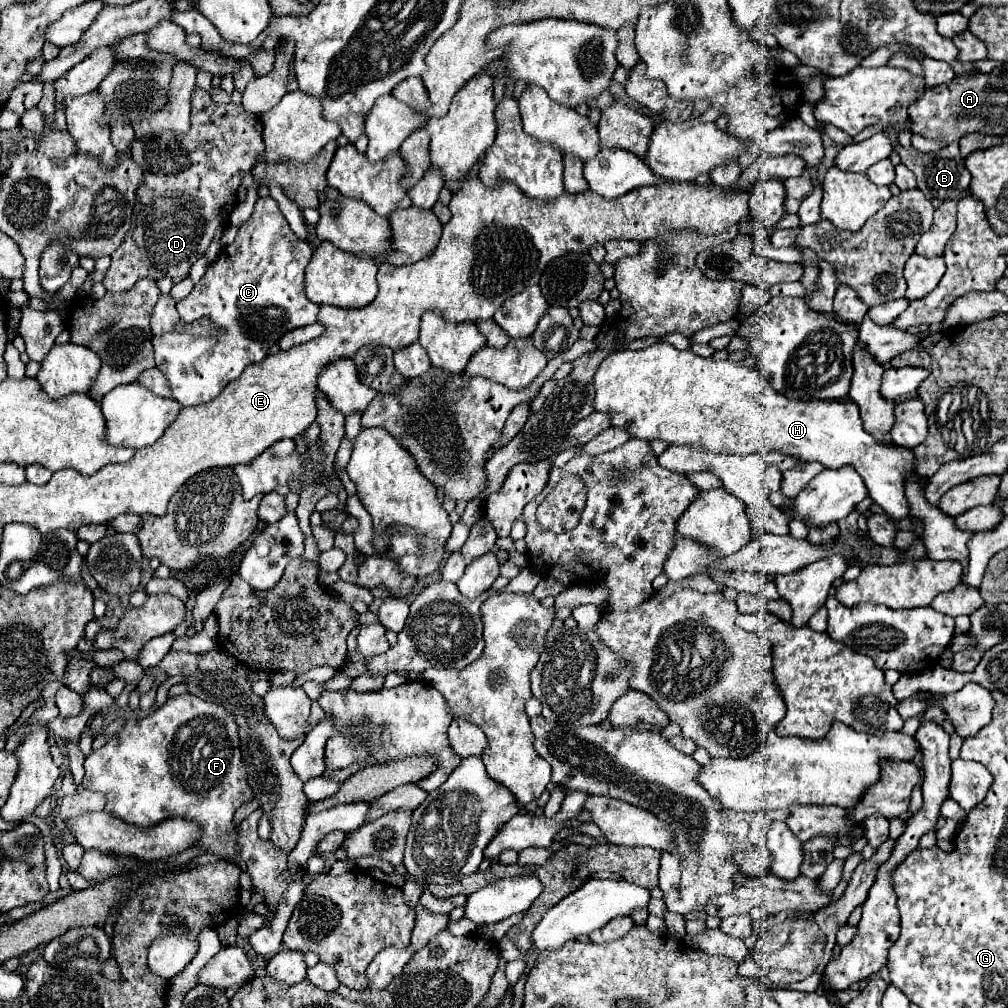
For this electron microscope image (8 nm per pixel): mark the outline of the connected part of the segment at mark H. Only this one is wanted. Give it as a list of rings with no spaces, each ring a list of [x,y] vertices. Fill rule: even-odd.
[[[654,343],[646,349],[614,351],[598,367],[594,375],[596,399],[594,411],[610,415],[612,427],[628,431],[630,437],[646,441],[666,441],[668,445],[694,445],[712,453],[748,455],[754,451],[784,451],[802,461],[818,461],[824,467],[838,469],[842,463],[852,465],[866,483],[868,495],[878,503],[892,519],[908,517],[908,503],[904,495],[904,475],[914,469],[914,453],[894,443],[878,443],[868,435],[860,421],[860,411],[854,401],[794,401],[784,399],[772,391],[756,367],[744,367],[732,361],[704,359],[690,349],[676,349],[670,343]]]

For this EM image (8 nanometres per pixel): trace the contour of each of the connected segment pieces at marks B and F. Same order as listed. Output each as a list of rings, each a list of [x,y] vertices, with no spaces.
[[[950,143],[946,149],[938,151],[938,153],[920,153],[916,151],[914,147],[910,149],[900,149],[898,151],[902,163],[916,175],[918,179],[918,189],[926,195],[926,199],[934,205],[934,209],[938,209],[942,203],[946,201],[952,201],[952,199],[958,199],[970,185],[972,181],[972,175],[970,171],[966,169],[964,165],[964,159],[960,155],[960,149],[958,149],[958,143]]]
[[[190,693],[168,699],[152,715],[126,723],[118,735],[114,735],[102,749],[96,749],[84,761],[84,781],[82,785],[90,791],[102,793],[106,801],[106,811],[126,823],[138,827],[152,827],[168,817],[190,817],[202,829],[198,845],[202,851],[220,853],[224,857],[240,859],[236,847],[236,825],[232,817],[236,809],[254,799],[252,789],[246,783],[246,771],[242,771],[240,759],[240,739],[232,715],[224,707],[202,701]]]

